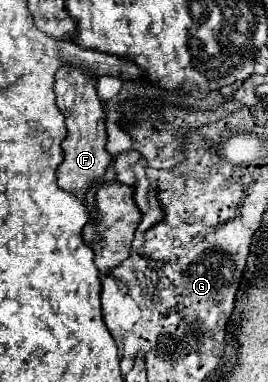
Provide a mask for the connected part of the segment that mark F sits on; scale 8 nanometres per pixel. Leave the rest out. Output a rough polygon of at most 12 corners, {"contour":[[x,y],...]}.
{"contour":[[59,69],[61,189],[99,183],[111,163],[105,111],[85,69]]}

